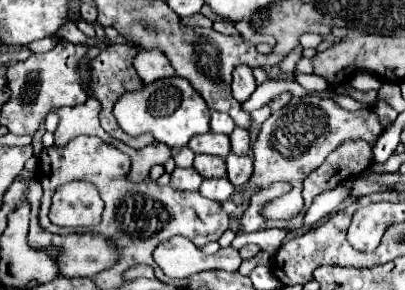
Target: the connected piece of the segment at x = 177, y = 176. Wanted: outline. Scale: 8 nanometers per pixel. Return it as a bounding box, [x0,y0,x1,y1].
[170,168,204,190]

